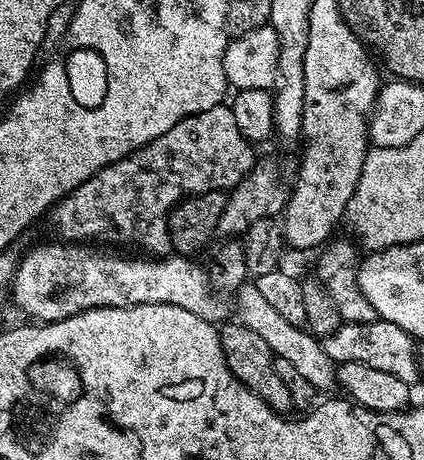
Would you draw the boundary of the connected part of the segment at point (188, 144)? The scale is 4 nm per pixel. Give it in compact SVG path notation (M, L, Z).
M219 105L199 115L184 117L168 133L156 137L148 145L126 155L100 170L88 181L84 181L71 195L64 195L52 208L54 215L54 231L59 240L79 245L118 245L114 243L131 243L139 247L139 252L150 257L165 257L171 254L170 213L175 203L187 193L203 191L226 191L233 189L254 170L256 158L255 148L250 140L240 133L236 125L236 117L232 117L229 106Z

